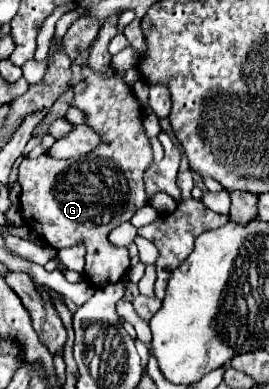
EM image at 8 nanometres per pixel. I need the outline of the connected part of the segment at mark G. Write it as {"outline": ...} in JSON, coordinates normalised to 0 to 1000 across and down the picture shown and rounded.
{"outline":[[[312,175],[312,206],[327,211],[327,226],[312,242],[275,247],[275,272],[290,272],[320,303],[327,324],[342,324],[387,360],[349,391],[290,406],[245,406],[245,411],[201,411],[186,396],[156,396],[141,406],[89,406],[74,416],[74,447],[67,463],[82,473],[74,524],[89,571],[104,586],[119,586],[164,622],[178,622],[193,638],[260,638],[290,622],[320,627],[320,684],[312,699],[335,710],[342,730],[394,730],[401,720],[446,720],[468,710],[476,679],[483,679],[483,648],[461,632],[424,632],[401,617],[401,602],[446,581],[454,571],[483,566],[498,545],[550,519],[543,483],[535,483],[535,442],[565,422],[565,375],[558,355],[535,334],[535,283],[520,262],[506,257],[483,221],[454,206],[461,185],[431,185],[409,175],[401,195],[364,195],[335,175]]]}

